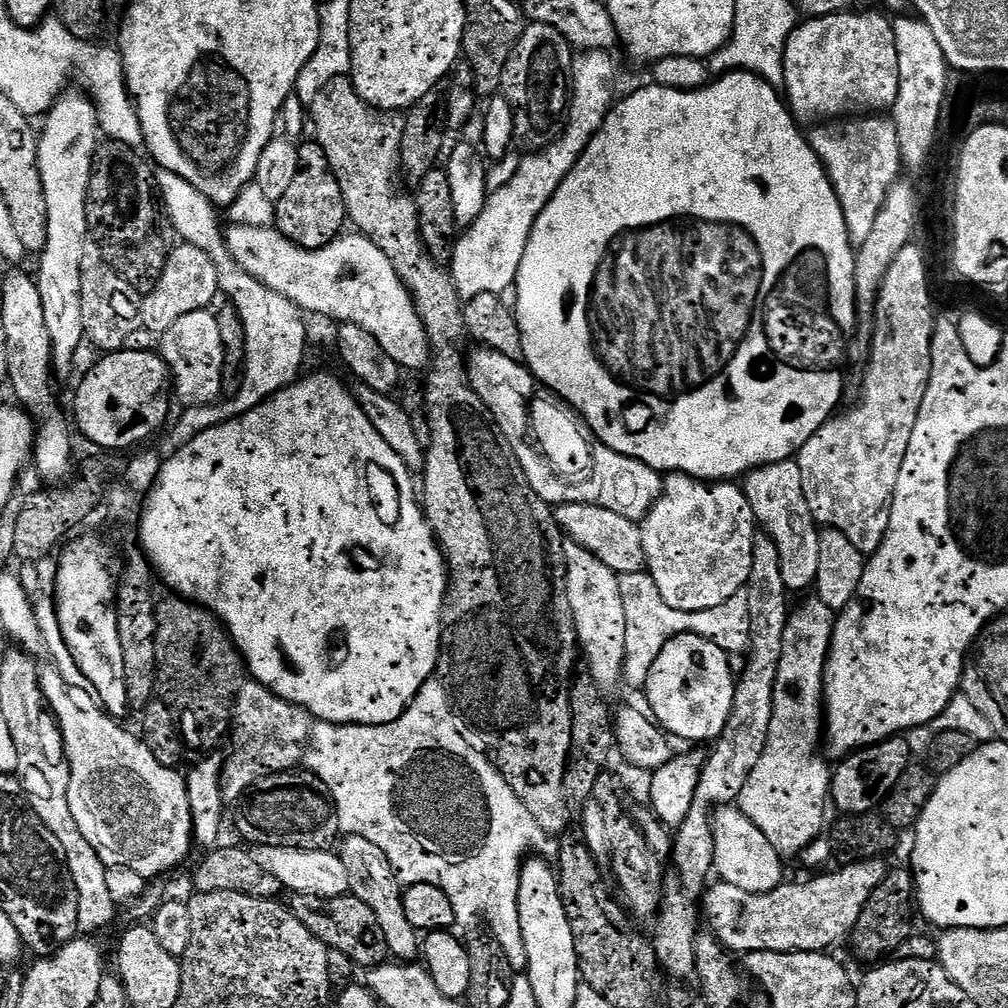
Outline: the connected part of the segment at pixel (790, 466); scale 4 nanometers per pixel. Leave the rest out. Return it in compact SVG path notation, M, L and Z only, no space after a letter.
M795 459L779 460L753 468L743 477L742 487L746 498L752 503L759 525L777 544L782 580L787 591L794 594L803 588L811 589L818 574L821 529L806 502L806 494L802 490L802 470L796 465Z

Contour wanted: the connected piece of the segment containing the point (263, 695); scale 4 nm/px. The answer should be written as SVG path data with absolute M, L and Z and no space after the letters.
M249 682L236 699L234 724L236 745L232 748L232 757L222 764L222 787L228 802L238 799L240 795L243 797L266 776L295 769L303 761L308 741L312 739L314 720L305 708L274 696L272 689L262 684Z

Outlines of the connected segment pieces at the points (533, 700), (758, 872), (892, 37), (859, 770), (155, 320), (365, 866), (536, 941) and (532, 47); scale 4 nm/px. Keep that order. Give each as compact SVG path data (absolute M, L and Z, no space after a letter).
M339 76L322 90L314 98L310 106L310 124L316 127L315 143L318 143L326 150L326 156L330 158L330 166L342 186L342 198L344 199L344 211L357 224L359 231L390 258L394 270L400 278L404 280L405 286L412 294L412 301L416 304L418 314L424 323L424 329L428 335L430 345L430 369L428 380L424 384L424 408L428 411L428 421L430 422L430 442L426 446L428 457L424 460L424 488L422 484L422 500L426 505L426 515L428 523L432 526L432 531L436 533L436 539L440 542L440 547L444 549L444 555L448 561L448 571L450 579L448 581L448 597L444 599L444 632L440 636L440 647L442 649L442 658L444 664L448 666L446 677L450 680L448 692L458 709L459 715L468 719L468 724L484 739L482 751L493 766L506 778L506 782L518 794L518 798L524 804L531 823L536 824L544 832L549 832L552 838L559 837L560 833L566 831L573 823L569 807L566 804L565 788L562 786L566 775L568 755L571 750L571 706L570 692L574 673L572 667L578 660L578 641L576 639L576 622L574 620L574 610L570 606L570 594L568 593L568 574L566 572L566 558L564 557L564 545L566 543L565 533L560 531L560 523L556 521L556 514L553 505L544 500L530 486L530 478L526 478L526 470L518 462L510 442L502 434L502 430L496 421L496 415L486 406L474 389L472 382L468 378L466 367L466 356L460 353L460 344L466 340L466 329L464 326L464 304L460 300L461 289L457 281L452 279L451 271L444 268L431 256L429 245L425 243L424 232L420 229L419 212L416 209L415 199L411 195L400 192L400 172L402 176L402 149L404 147L404 122L405 117L392 110L377 110L372 105L367 104L358 94L358 90L353 86L348 76Z
M720 806L715 809L712 822L714 834L715 871L725 884L733 884L747 892L769 892L785 883L784 864L781 853L766 838L766 834L746 818L738 806Z
M849 10L833 16L808 18L797 23L795 30L788 35L784 47L782 88L793 116L797 118L803 117L802 115L809 116L810 119L816 120L812 122L832 122L837 118L860 118L865 114L884 114L896 105L900 75L896 35L892 29L893 21L883 11L882 13L864 11Z
M907 739L883 740L870 748L859 749L841 759L832 774L831 803L840 812L848 812L849 817L867 816L875 813L892 795L910 766L913 754L908 749Z
M187 242L177 243L168 254L168 261L162 270L158 286L154 286L154 290L143 297L140 305L143 327L156 332L155 334L162 334L170 326L174 326L178 318L209 309L220 294L222 272L218 268L217 261L206 250Z
M348 834L343 837L344 849L339 849L338 855L342 866L346 866L346 878L348 890L353 896L357 896L374 914L378 914L378 923L382 925L382 934L386 934L386 942L397 957L404 958L407 952L417 951L418 929L406 918L404 913L404 897L400 877L392 869L390 858L382 850L382 846L374 846L370 838L364 838L359 834Z
M544 860L523 861L520 869L520 889L518 890L518 910L520 911L520 929L524 935L524 945L528 955L526 974L532 981L532 989L538 1002L549 996L554 1003L564 1000L564 992L568 998L575 997L580 991L582 977L580 975L580 959L576 953L576 935L572 933L572 922L568 918L568 907L564 905L564 893L560 891L558 872Z
M532 22L525 27L500 73L502 95L510 102L514 114L515 139L529 153L543 152L564 132L573 92L572 55L572 45L554 26Z

